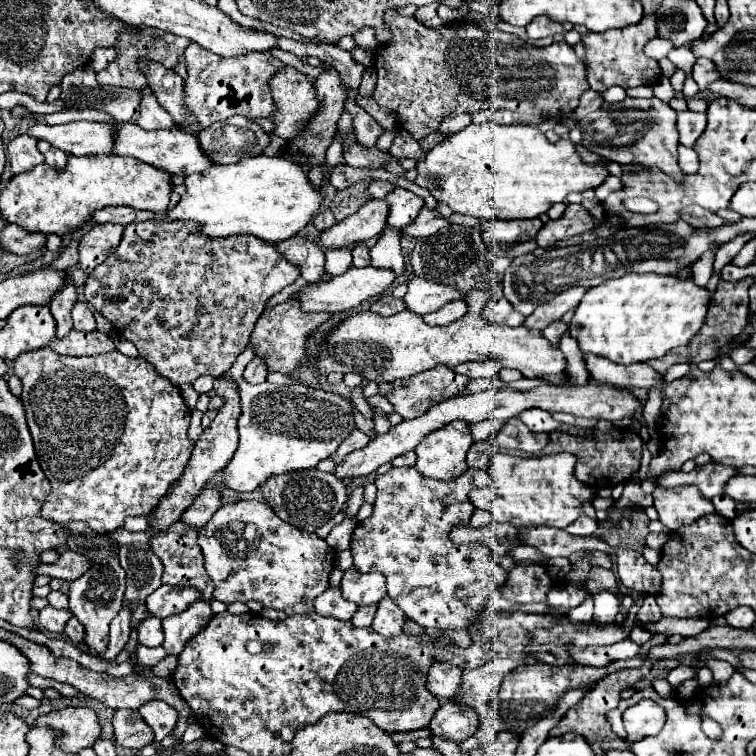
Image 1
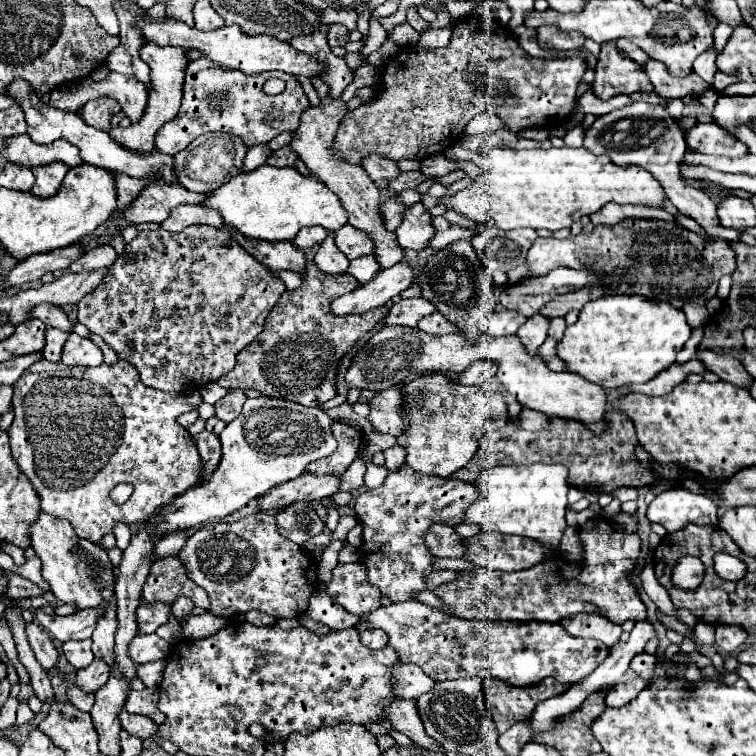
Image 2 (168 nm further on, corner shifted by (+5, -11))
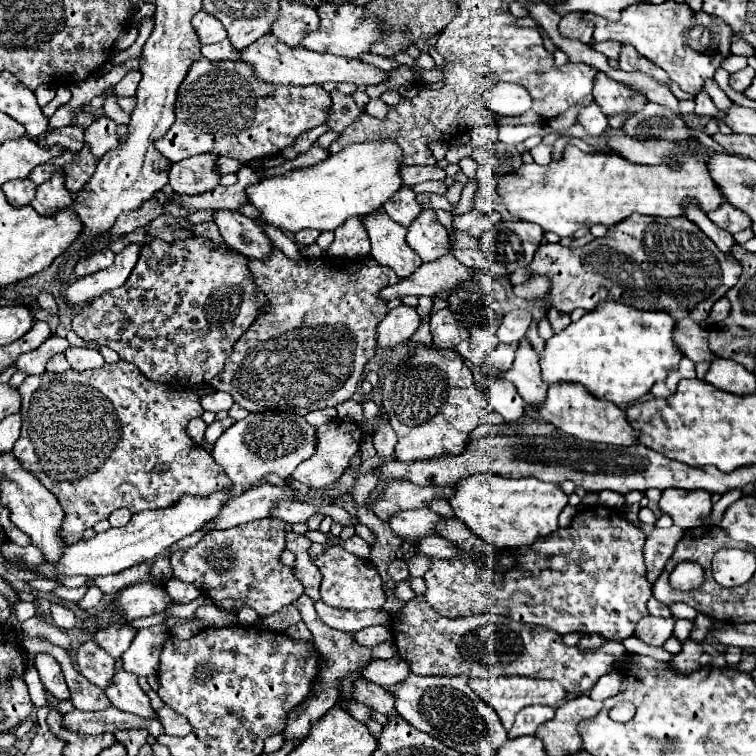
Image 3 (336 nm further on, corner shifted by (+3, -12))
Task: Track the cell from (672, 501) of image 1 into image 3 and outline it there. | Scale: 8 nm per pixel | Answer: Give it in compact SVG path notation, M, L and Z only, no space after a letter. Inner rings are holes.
M667 488L659 500L661 512L671 516L673 522L681 528L703 526L707 522L711 506L711 494L703 490L683 492L681 488Z

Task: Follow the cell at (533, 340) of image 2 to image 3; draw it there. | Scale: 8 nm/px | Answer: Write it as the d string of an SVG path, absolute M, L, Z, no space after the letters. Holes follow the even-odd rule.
M527 340L521 342L515 362L505 372L505 378L515 384L519 396L525 400L527 406L541 406L545 402L547 384L541 380L539 356Z

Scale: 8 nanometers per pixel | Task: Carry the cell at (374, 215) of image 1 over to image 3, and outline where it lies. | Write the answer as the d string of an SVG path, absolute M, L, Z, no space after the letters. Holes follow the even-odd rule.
M401 186L399 192L383 204L383 210L389 214L391 220L395 220L401 226L409 226L421 212L421 206L417 204L415 192L409 186Z

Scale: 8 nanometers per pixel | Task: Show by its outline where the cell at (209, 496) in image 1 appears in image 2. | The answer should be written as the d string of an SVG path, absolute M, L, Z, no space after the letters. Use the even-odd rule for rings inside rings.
M177 531L177 535L169 535L169 539L157 541L157 547L153 551L153 559L177 555L177 551L181 551L181 547L187 543L187 539L189 539L189 531Z

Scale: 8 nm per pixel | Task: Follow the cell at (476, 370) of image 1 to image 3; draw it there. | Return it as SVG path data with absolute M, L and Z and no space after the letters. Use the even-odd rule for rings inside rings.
M499 344L493 354L489 356L489 366L497 366L497 368L511 368L513 360L515 360L515 350L519 348L519 344Z

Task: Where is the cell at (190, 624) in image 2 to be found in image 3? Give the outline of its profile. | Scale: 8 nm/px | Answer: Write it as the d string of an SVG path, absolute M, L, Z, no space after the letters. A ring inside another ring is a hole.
M165 624L149 626L137 632L129 650L123 654L123 670L135 676L151 676L159 670L159 654L169 636Z

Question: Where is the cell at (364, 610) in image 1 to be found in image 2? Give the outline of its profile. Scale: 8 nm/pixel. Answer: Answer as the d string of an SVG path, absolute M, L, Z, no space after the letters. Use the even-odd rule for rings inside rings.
M419 601L391 603L387 607L379 607L365 615L365 621L359 621L355 627L359 633L363 629L383 629L388 635L388 645L393 647L403 663L419 665L431 679L463 679L463 677L495 677L507 681L515 687L533 685L545 677L553 677L561 683L575 685L583 681L603 659L609 655L609 647L597 639L581 639L569 635L559 623L517 623L517 621L469 621L457 619L453 615L445 615L435 607L427 607Z

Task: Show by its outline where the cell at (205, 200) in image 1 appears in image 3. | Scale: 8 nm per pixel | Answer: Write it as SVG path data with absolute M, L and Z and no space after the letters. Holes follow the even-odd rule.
M395 140L361 142L343 148L315 166L261 180L259 184L249 186L247 194L249 202L261 212L261 220L283 232L295 234L305 228L325 232L335 230L349 216L379 210L401 188L401 168L403 154Z

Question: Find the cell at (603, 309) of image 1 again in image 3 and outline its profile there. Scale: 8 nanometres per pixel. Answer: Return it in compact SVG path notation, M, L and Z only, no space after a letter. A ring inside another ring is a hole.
M603 302L595 312L583 314L579 322L571 322L563 332L553 334L547 342L543 352L539 354L541 376L545 384L581 384L599 400L607 400L617 404L619 408L627 408L649 394L651 386L659 380L665 380L667 374L677 368L679 360L683 358L679 348L673 342L675 320L665 312L645 312L631 308L621 302Z

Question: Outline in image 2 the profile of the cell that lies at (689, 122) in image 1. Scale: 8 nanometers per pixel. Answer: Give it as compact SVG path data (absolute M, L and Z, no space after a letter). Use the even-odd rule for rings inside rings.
M697 123L693 129L687 131L685 141L687 141L687 149L697 153L725 155L725 157L743 157L749 153L739 139L729 135L725 129L715 127L713 123L709 125Z

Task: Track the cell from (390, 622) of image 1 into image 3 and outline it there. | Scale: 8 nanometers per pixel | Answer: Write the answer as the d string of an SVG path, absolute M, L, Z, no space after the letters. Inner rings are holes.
M371 626L371 628L363 628L357 634L353 634L355 642L361 646L377 646L385 640L391 640L391 630L385 626Z

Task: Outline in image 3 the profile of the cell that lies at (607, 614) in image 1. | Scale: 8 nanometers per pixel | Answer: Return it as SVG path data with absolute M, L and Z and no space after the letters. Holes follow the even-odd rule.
M645 616L639 624L637 624L637 636L651 646L663 646L665 640L673 634L673 626L675 626L675 618L653 618L653 616Z

